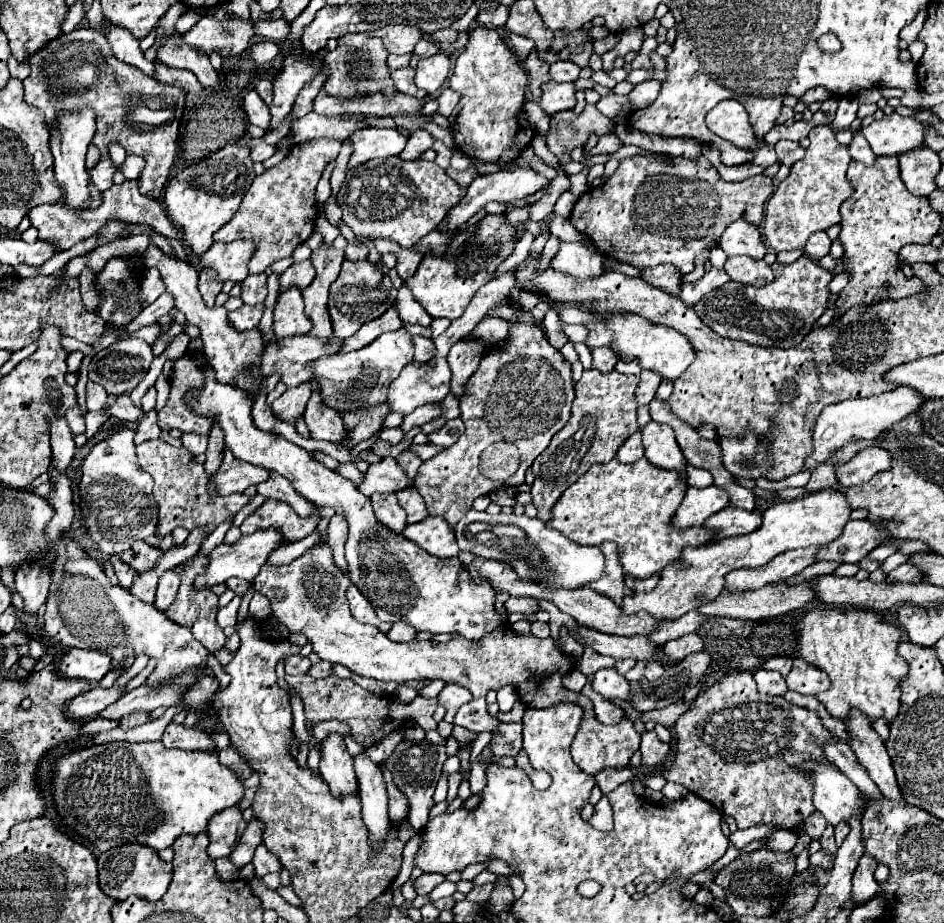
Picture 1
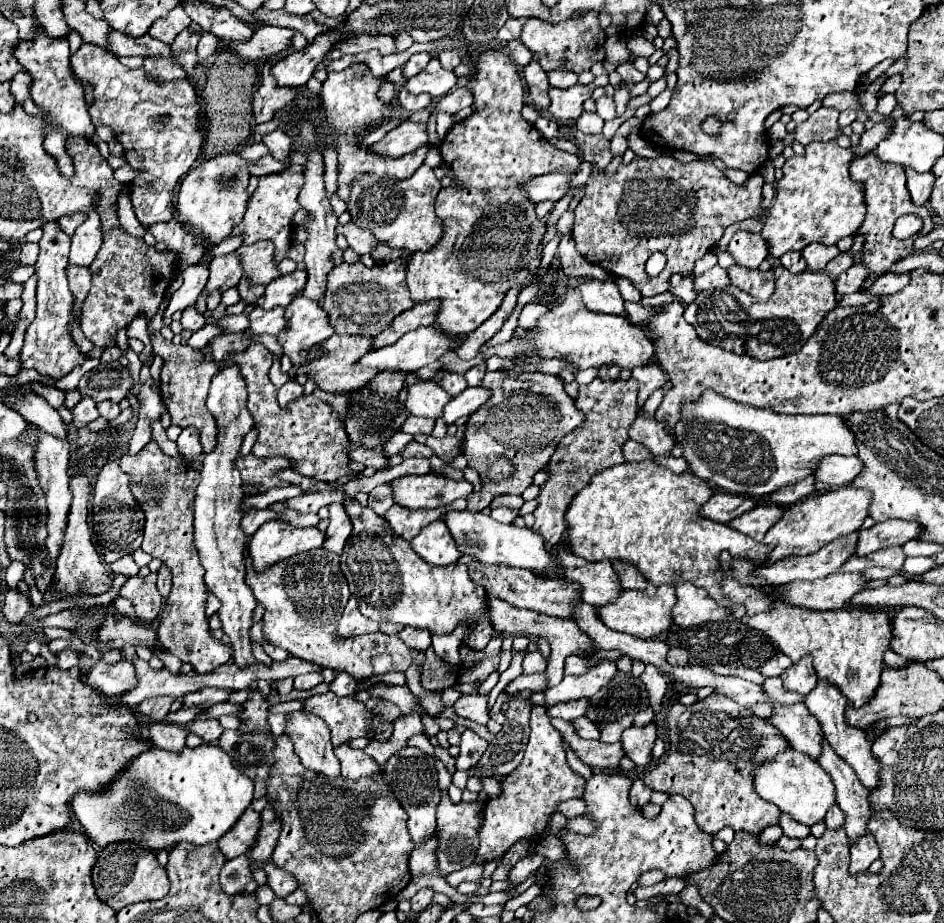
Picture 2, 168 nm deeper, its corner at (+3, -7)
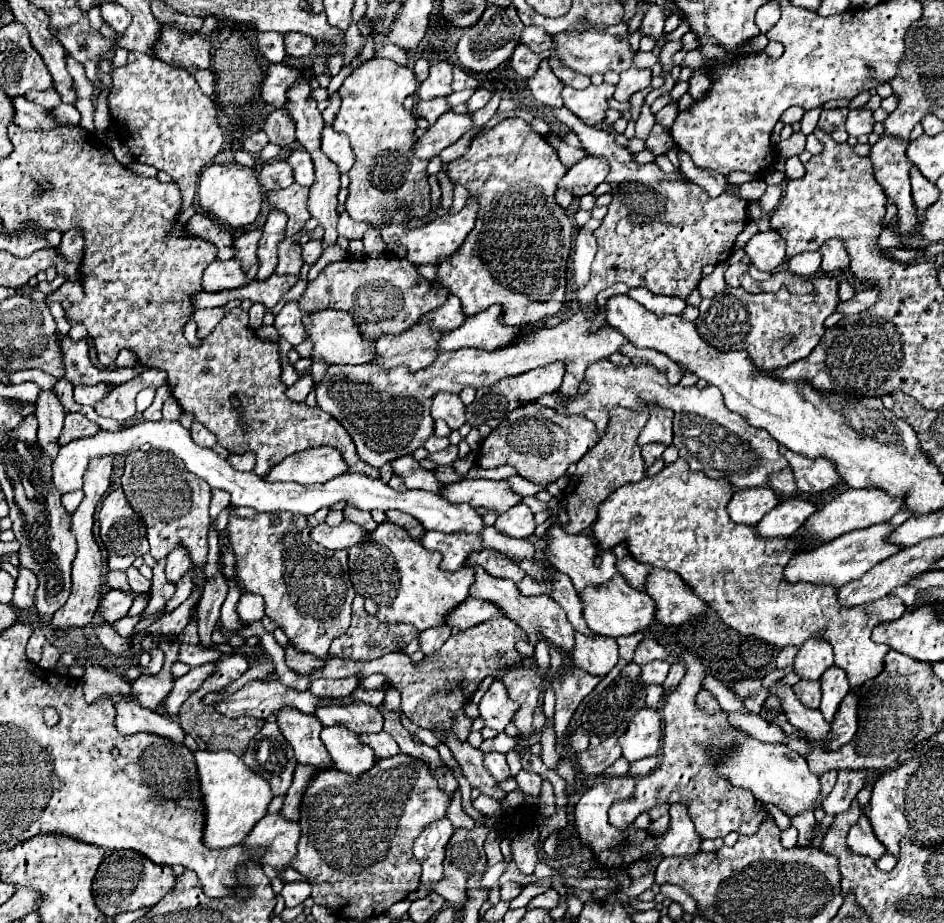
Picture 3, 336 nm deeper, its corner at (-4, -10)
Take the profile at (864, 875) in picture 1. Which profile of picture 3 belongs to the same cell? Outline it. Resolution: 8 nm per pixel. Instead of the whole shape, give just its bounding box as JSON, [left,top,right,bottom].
[847,814,887,860]

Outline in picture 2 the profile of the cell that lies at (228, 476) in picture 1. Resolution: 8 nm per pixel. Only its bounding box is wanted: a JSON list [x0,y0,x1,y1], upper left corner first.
[236,453,294,491]

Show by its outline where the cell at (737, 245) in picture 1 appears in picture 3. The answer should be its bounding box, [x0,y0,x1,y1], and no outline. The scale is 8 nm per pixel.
[745,232,785,272]

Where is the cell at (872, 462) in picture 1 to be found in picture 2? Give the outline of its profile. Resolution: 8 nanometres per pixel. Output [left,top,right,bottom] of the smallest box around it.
[814,455,862,491]

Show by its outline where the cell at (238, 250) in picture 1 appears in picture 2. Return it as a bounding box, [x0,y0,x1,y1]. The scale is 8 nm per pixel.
[236,241,282,285]

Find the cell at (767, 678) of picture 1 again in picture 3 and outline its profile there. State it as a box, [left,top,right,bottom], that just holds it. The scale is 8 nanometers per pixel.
[793,680,821,708]

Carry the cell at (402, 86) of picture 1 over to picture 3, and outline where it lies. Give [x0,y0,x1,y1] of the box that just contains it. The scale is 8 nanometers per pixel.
[415,98,451,124]

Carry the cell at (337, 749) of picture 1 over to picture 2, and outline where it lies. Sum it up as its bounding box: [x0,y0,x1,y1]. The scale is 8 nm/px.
[286,713,340,777]

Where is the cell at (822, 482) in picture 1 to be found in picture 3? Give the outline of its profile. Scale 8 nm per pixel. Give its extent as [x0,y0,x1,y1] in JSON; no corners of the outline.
[769,470,797,496]

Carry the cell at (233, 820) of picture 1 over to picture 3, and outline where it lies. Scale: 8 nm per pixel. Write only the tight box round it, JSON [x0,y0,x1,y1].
[243,814,301,870]

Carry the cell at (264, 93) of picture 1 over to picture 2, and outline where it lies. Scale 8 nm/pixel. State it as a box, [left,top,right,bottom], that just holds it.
[252,60,300,123]

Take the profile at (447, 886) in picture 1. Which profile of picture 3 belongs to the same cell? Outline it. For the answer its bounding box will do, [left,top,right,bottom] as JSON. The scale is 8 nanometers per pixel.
[479,862,505,890]

